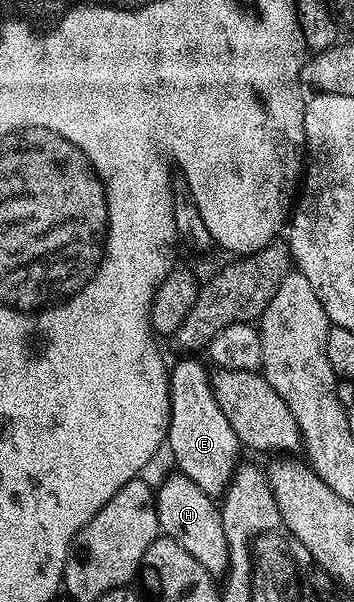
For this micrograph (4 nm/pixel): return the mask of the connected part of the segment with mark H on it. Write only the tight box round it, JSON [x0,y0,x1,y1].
[155,472,229,576]

